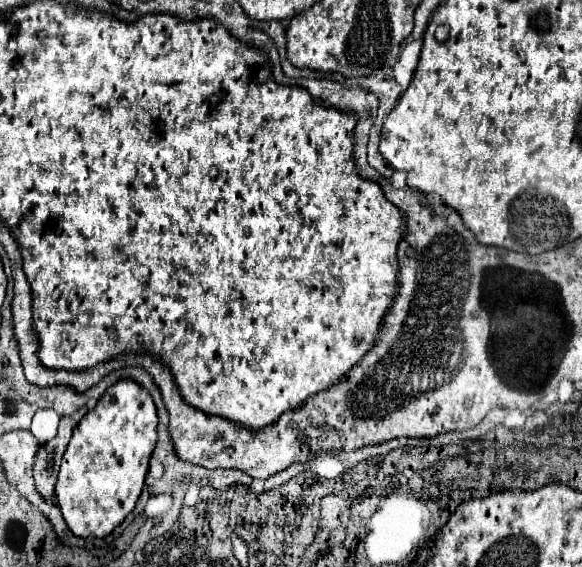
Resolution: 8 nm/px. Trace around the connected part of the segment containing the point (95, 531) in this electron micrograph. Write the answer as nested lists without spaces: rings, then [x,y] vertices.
[[[120,380],[110,386],[96,408],[78,422],[62,456],[54,490],[58,508],[72,534],[104,538],[134,510],[158,440],[156,424],[158,416],[152,396],[134,380]]]

